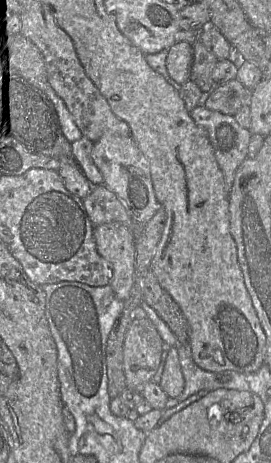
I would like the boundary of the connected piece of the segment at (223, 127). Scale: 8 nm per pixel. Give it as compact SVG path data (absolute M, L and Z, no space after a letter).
M204 105L195 107L190 116L207 132L215 158L231 189L237 169L249 157L251 131L239 125L233 116L210 110Z

